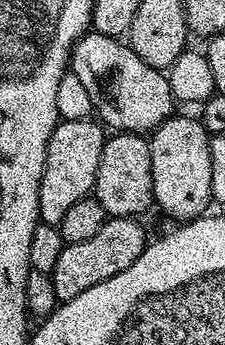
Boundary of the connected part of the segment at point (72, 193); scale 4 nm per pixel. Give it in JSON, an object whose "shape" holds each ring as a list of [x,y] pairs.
{"shape":[[[94,118],[59,119],[48,138],[44,174],[40,178],[38,219],[41,223],[58,225],[74,203],[93,193],[96,170],[100,167],[100,150],[104,150],[107,135],[107,129]]]}

